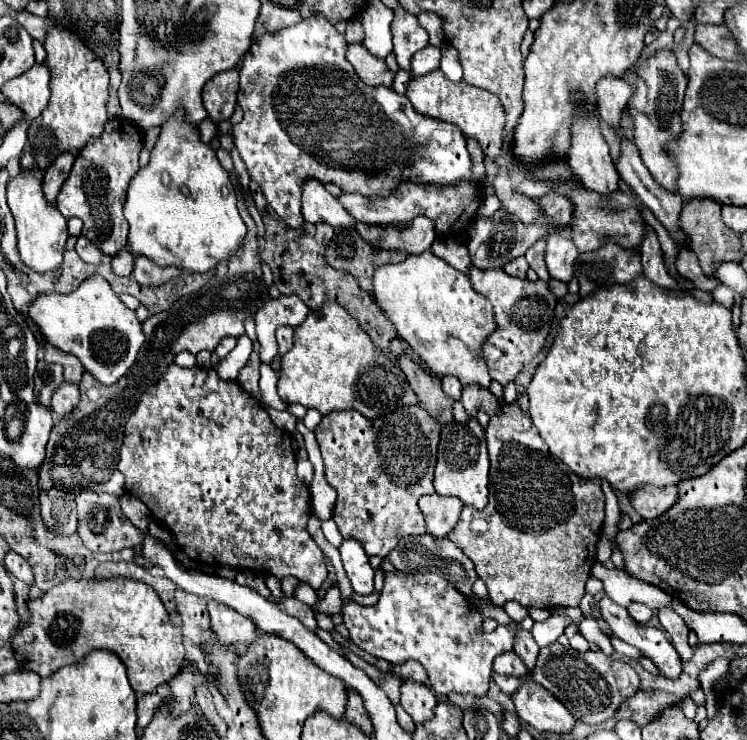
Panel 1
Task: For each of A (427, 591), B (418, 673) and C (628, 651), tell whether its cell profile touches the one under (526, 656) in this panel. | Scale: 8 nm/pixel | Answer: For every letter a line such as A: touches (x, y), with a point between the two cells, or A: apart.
A: touches (515, 640)
B: apart
C: apart

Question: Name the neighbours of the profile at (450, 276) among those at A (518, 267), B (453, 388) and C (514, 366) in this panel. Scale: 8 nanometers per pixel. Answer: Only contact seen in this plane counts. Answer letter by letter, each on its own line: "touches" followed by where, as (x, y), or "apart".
A: apart
B: touches (456, 378)
C: touches (495, 321)

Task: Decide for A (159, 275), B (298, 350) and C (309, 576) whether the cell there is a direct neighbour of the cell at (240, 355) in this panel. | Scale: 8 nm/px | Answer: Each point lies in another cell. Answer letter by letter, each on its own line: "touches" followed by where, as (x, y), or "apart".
A: apart
B: apart
C: touches (223, 378)

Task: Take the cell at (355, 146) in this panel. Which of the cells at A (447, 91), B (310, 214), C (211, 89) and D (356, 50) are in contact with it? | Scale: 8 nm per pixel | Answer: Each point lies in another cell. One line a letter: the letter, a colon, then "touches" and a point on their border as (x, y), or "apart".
A: touches (433, 116)
B: touches (301, 195)
C: touches (238, 85)
D: touches (358, 75)

